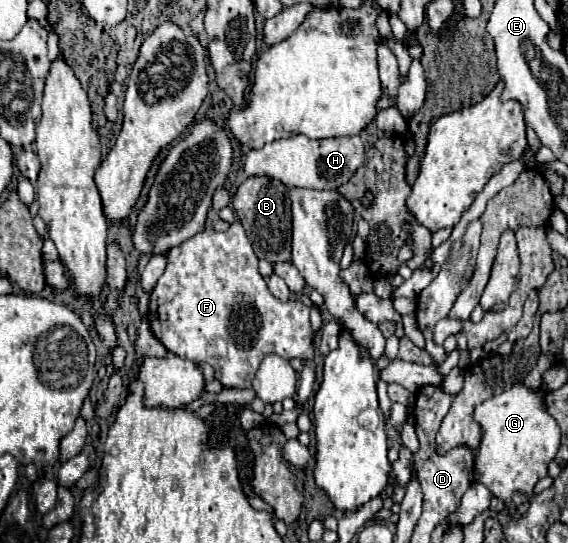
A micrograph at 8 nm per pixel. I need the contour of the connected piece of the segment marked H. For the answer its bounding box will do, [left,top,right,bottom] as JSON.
[244,134,364,190]

